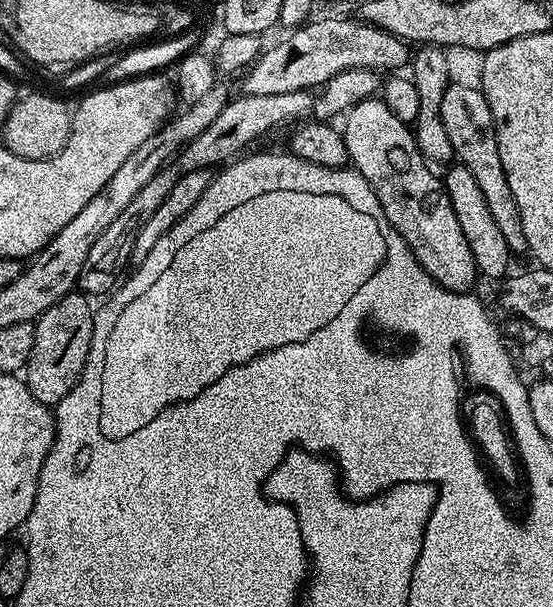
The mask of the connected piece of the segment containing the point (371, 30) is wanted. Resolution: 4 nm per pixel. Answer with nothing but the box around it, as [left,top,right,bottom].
[239,16,410,95]

